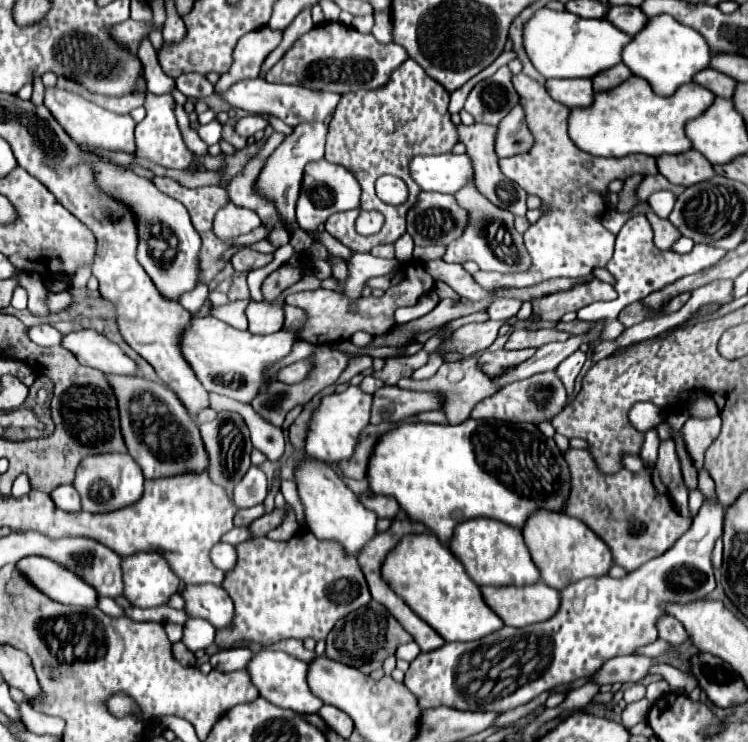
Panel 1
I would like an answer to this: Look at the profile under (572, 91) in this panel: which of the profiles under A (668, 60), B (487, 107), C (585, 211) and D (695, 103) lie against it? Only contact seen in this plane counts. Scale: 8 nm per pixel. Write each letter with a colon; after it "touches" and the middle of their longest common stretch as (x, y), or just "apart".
A: apart
B: apart
C: touches (555, 99)
D: touches (588, 106)

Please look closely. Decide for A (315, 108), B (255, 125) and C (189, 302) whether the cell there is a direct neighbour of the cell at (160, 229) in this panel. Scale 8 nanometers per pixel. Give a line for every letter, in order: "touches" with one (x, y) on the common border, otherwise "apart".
A: apart
B: apart
C: touches (188, 292)

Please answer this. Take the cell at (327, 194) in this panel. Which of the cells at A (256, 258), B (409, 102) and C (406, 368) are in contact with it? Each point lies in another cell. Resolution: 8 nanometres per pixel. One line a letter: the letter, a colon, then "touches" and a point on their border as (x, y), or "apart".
A: apart
B: touches (345, 168)
C: apart

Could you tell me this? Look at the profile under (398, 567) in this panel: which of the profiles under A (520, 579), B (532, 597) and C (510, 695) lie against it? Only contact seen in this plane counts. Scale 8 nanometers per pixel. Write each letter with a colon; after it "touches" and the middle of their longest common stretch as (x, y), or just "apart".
A: touches (463, 566)
B: touches (491, 607)
C: touches (474, 640)

